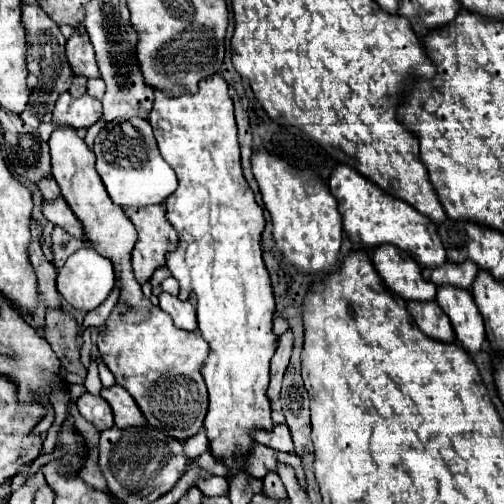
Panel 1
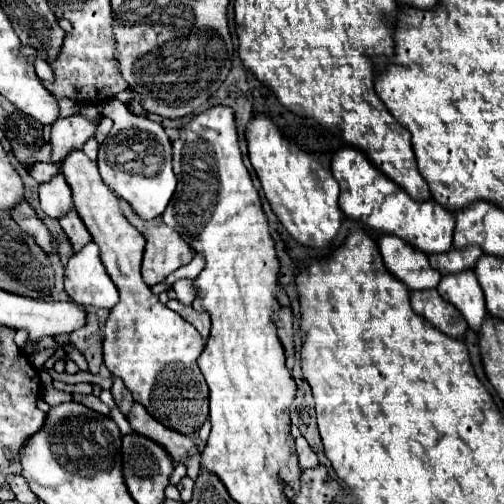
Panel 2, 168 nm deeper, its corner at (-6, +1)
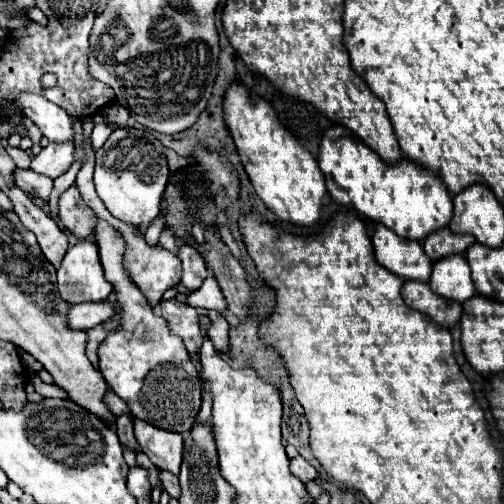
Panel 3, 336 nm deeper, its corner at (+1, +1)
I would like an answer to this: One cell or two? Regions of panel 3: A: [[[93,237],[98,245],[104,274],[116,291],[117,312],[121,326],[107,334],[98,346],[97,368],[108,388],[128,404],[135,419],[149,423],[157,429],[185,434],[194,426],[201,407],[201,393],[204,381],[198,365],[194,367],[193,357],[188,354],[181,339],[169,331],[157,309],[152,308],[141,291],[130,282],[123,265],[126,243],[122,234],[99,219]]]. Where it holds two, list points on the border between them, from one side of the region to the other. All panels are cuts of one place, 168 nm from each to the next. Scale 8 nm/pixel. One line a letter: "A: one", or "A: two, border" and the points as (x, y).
A: one

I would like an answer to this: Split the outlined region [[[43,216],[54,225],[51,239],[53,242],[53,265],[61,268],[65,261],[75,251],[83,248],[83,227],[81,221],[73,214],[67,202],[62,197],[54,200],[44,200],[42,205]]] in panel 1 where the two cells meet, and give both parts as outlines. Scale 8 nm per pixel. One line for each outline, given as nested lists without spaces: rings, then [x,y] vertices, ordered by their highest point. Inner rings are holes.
[[[62,197],[54,200],[44,200],[42,205],[43,216],[52,222],[53,225],[64,228],[70,236],[84,240],[83,227],[81,221],[73,214],[67,202]]]
[[[54,225],[53,232],[51,233],[51,239],[53,242],[52,253],[53,253],[53,265],[54,267],[61,268],[65,261],[71,254],[74,254],[75,251],[83,248],[83,245],[86,244],[86,241],[74,238],[70,236],[64,228]]]

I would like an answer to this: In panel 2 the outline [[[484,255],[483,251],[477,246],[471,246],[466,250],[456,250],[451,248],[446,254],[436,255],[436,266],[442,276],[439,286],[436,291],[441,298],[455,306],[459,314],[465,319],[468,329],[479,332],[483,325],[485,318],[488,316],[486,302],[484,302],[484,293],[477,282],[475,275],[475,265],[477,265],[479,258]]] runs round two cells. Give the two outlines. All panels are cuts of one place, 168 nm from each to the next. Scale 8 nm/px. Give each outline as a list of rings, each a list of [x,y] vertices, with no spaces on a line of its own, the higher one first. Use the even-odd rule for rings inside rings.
[[[471,246],[466,250],[451,248],[446,254],[436,255],[436,266],[442,277],[453,277],[466,271],[475,270],[479,258],[484,255],[477,246]]]
[[[474,270],[453,277],[442,277],[436,291],[443,300],[455,306],[465,319],[468,329],[479,332],[488,312]]]

